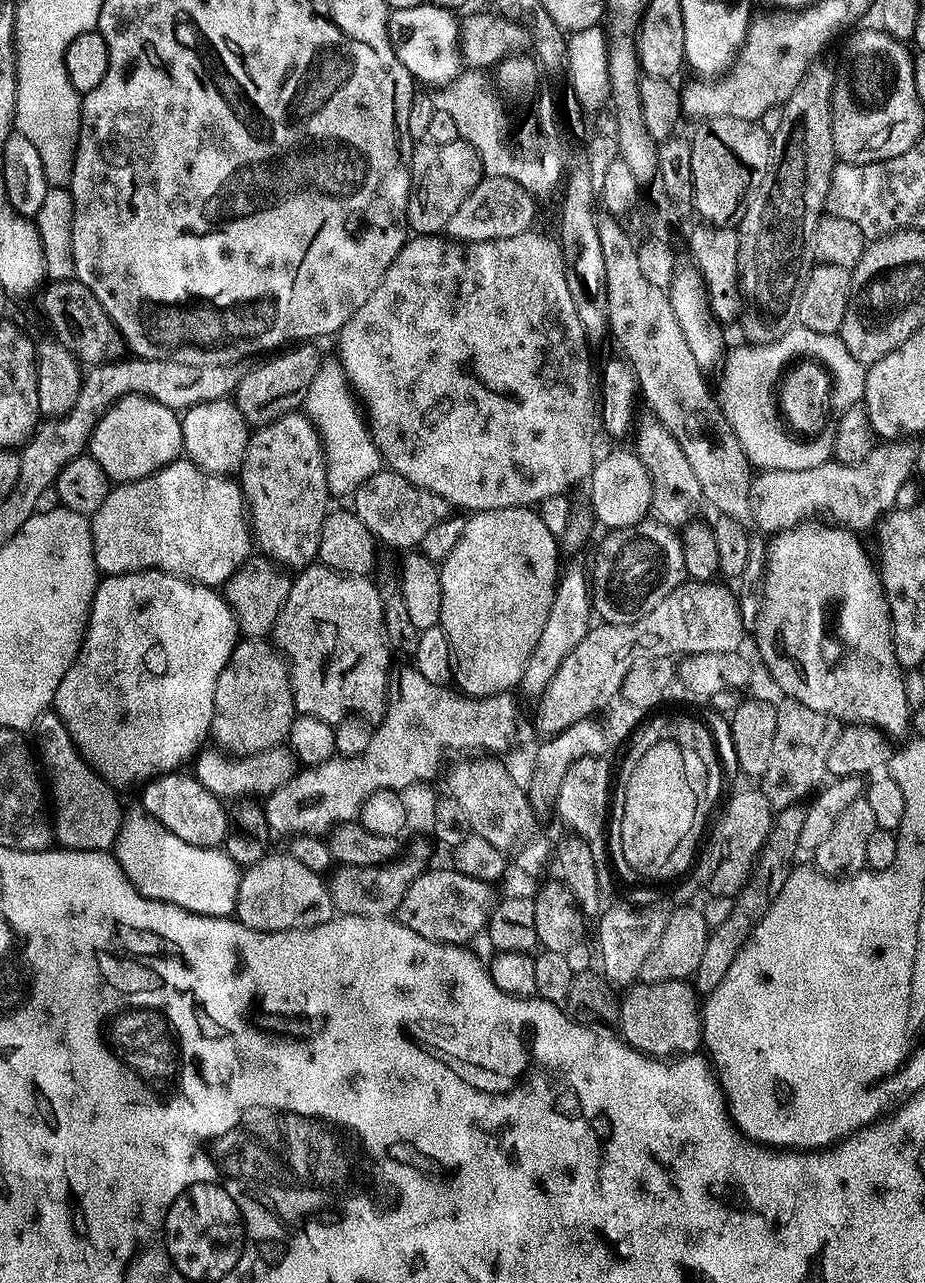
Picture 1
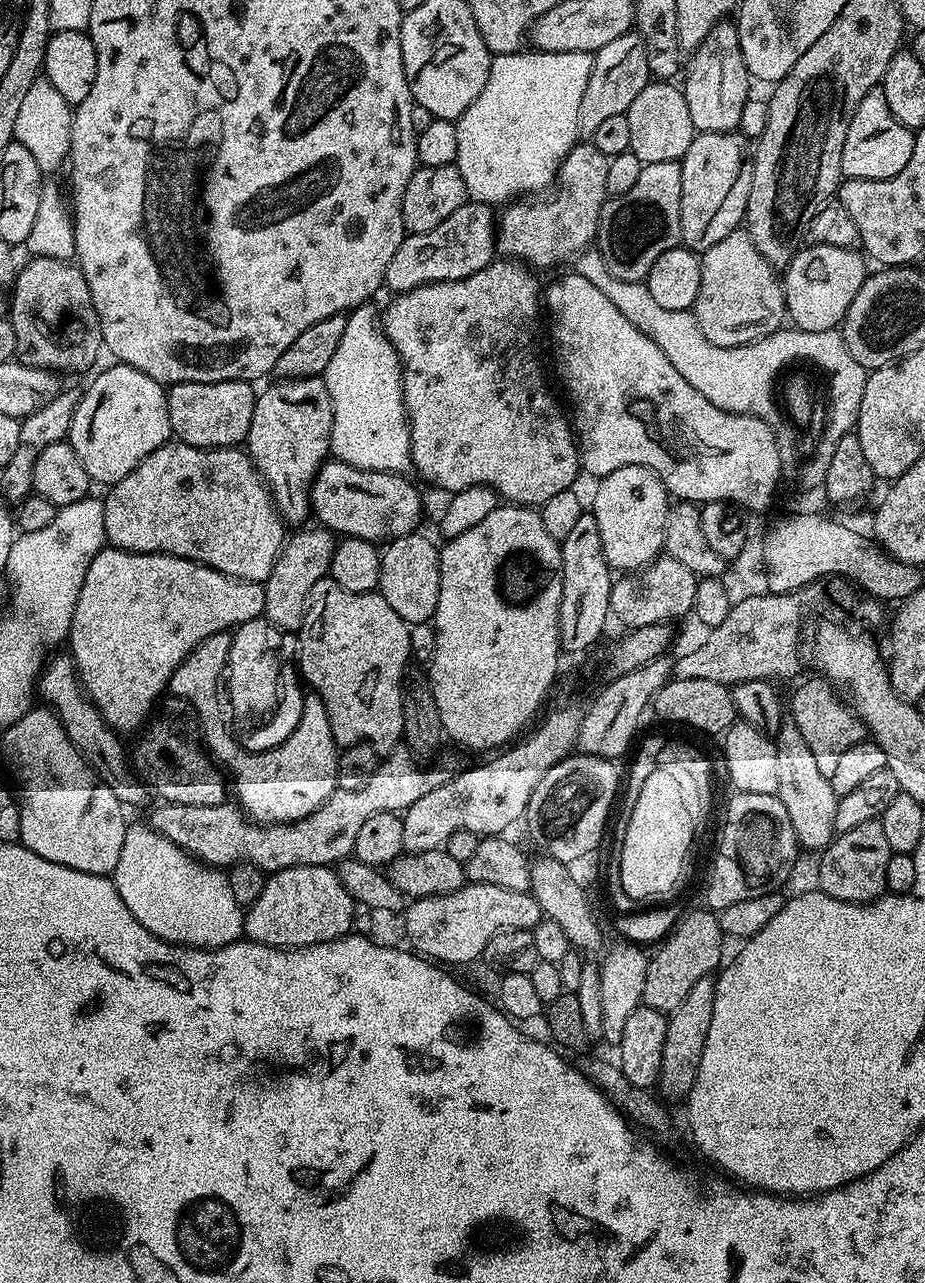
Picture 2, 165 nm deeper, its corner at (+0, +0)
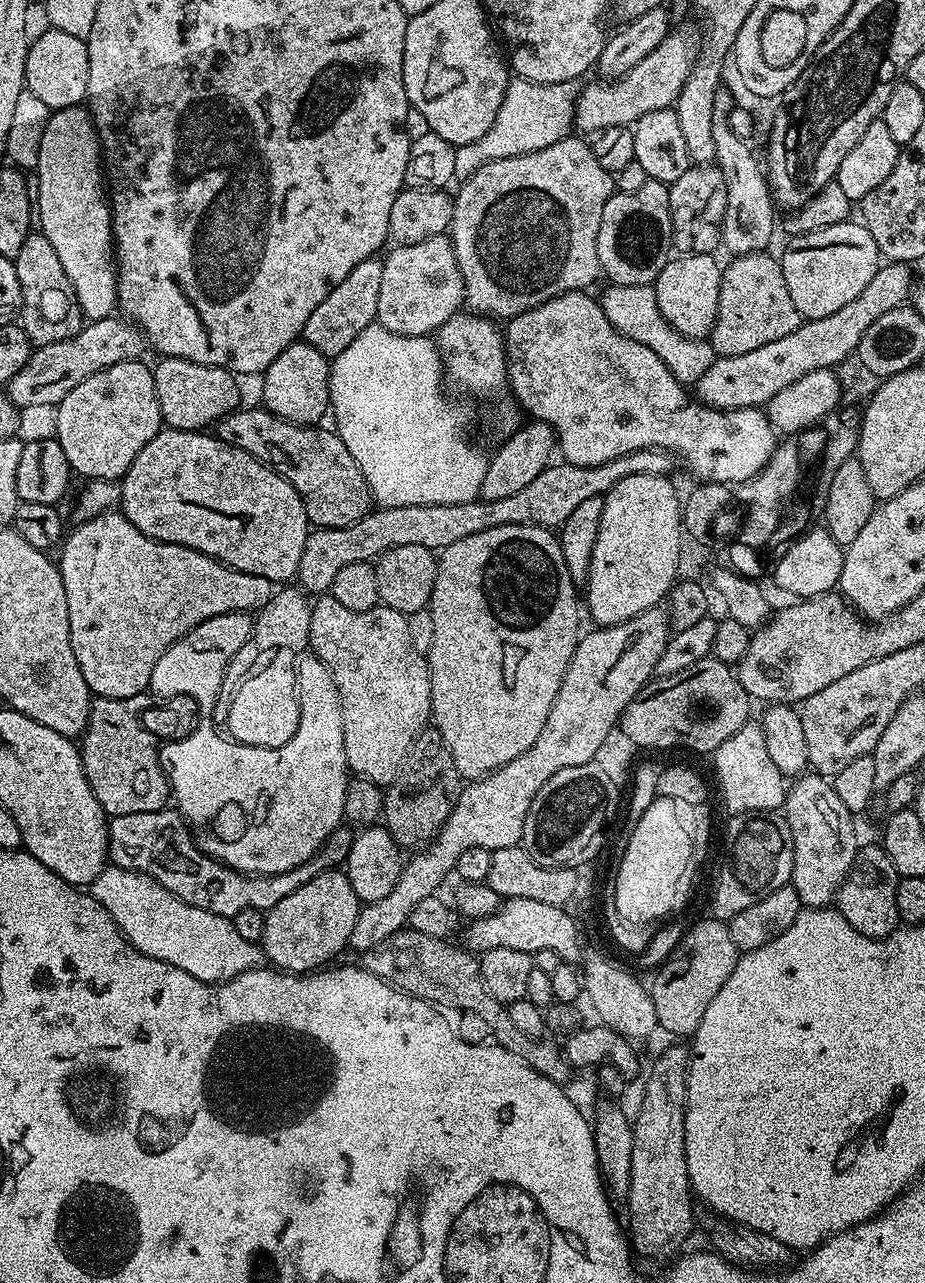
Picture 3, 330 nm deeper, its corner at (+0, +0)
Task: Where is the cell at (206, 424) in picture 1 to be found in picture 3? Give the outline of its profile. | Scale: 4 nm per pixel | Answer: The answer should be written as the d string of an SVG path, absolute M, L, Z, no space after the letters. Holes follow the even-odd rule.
M166 356L152 368L154 390L158 394L160 419L169 428L199 432L211 429L226 414L241 407L237 377L225 368L190 362L186 358Z

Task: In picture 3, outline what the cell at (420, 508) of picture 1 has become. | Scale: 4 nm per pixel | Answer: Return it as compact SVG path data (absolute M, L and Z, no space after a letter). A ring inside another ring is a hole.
M241 406L235 412L223 416L214 425L214 435L217 440L250 453L256 460L262 461L270 468L275 468L277 474L286 478L286 482L290 482L290 486L298 490L302 498L302 506L306 506L309 525L316 528L345 528L357 524L362 517L368 515L374 501L372 493L366 486L366 478L362 478L362 470L358 470L358 462L350 458L350 450L346 450L342 438L331 427L324 427L283 420L263 406L257 408Z

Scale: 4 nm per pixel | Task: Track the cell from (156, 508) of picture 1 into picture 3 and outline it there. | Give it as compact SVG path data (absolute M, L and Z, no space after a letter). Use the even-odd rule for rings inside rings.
M165 427L154 438L150 438L150 442L146 442L146 446L142 446L138 458L134 458L134 462L128 467L128 473L119 481L119 486L119 511L123 512L127 520L134 522L134 526L138 526L138 530L142 530L142 534L146 534L150 538L161 540L167 544L181 544L187 548L193 548L202 554L213 556L214 559L230 568L236 568L246 574L258 574L258 578L266 578L273 582L291 581L288 579L291 576L293 579L300 571L302 550L306 550L306 538L310 531L310 525L306 506L302 506L302 498L298 494L298 490L294 490L294 486L290 486L290 482L286 482L286 478L277 474L275 468L268 467L262 461L256 460L250 453L243 452L232 444L217 440L215 435L205 434L203 431L187 432L186 430Z

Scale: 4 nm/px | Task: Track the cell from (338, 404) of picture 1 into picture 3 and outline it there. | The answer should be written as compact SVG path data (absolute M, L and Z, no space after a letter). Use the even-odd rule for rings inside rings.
M373 322L370 326L366 326L366 330L362 330L362 334L358 334L358 338L354 338L354 342L350 342L350 346L346 346L346 350L342 350L342 354L338 354L331 361L328 373L328 398L331 419L336 419L334 431L342 438L346 450L350 450L350 458L354 458L354 462L358 462L358 470L362 470L362 478L366 478L368 491L372 493L373 501L379 507L450 506L451 504L470 502L479 497L482 478L486 478L486 466L488 465L489 457L486 452L484 456L483 450L478 445L472 444L471 438L468 437L468 431L472 428L470 424L472 418L471 410L464 409L462 405L454 400L448 401L444 388L446 389L444 365L440 362L440 349L437 348L435 339L428 336L394 334L390 330L386 330L386 326L382 326L378 322Z

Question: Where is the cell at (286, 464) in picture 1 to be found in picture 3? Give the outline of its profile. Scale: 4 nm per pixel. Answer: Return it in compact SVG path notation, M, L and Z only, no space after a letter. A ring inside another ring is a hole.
M303 342L292 344L262 374L264 380L263 407L273 412L278 418L289 420L295 424L316 426L323 416L330 412L328 398L328 373L330 371L329 357L323 356L314 346Z

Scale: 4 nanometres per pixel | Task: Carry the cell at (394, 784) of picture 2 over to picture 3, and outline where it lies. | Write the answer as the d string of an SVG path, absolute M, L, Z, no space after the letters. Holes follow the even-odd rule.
M165 806L157 812L111 817L108 822L108 859L117 868L128 868L132 872L141 872L154 878L166 890L170 890L170 894L174 894L190 906L198 906L198 910L210 910L210 914L229 918L238 914L240 910L250 908L257 908L260 912L267 914L274 906L278 906L278 902L282 902L282 898L286 898L286 894L294 894L294 890L306 886L310 878L314 878L320 872L339 869L347 861L348 847L352 844L353 837L353 833L347 830L349 831L344 826L335 828L319 852L294 870L273 876L247 876L244 872L235 872L233 868L226 867L219 860L205 856L199 848L194 846L191 831L184 817L175 807Z

